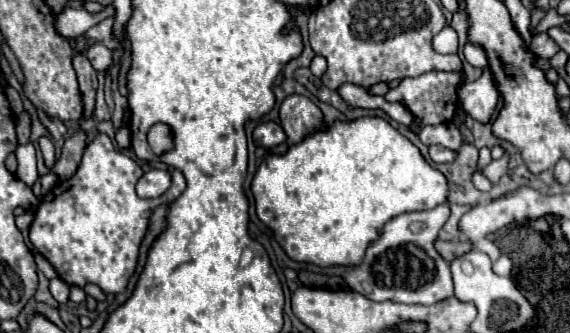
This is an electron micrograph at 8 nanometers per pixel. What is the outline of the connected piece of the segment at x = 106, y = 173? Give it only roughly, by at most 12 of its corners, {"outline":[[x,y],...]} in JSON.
{"outline":[[106,134],[40,202],[30,242],[64,282],[124,292],[152,210]]}

